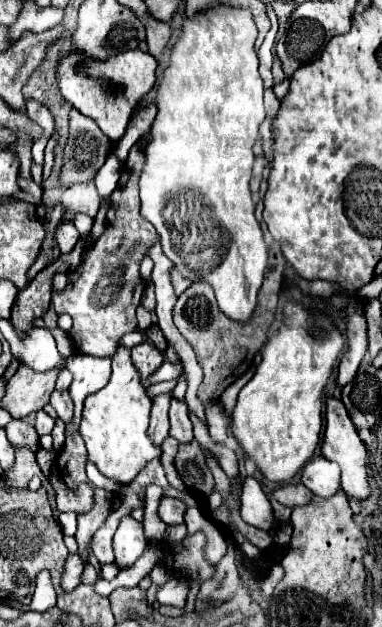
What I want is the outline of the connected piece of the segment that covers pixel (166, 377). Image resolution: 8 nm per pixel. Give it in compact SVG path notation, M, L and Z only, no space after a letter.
M165 361L151 377L145 379L145 387L153 385L153 383L161 383L161 381L171 381L171 379L177 379L179 375L183 373L183 365L179 363L171 363L171 361Z

